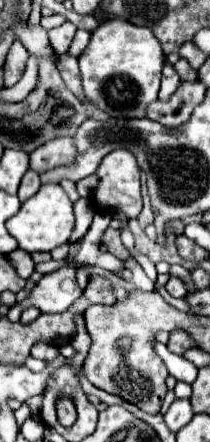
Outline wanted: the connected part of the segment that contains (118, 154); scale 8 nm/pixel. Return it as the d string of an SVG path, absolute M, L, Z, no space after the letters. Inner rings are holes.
M128 149L108 153L96 169L98 187L92 193L92 203L98 211L122 211L128 217L138 217L142 209L140 169L136 157Z

